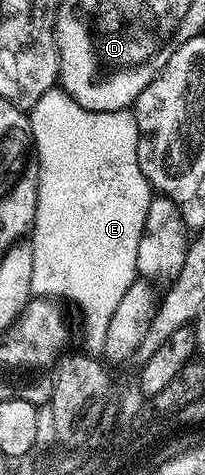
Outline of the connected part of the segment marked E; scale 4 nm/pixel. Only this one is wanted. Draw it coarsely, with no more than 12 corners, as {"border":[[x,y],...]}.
{"border":[[127,109],[29,118],[31,290],[103,350],[153,188]]}

